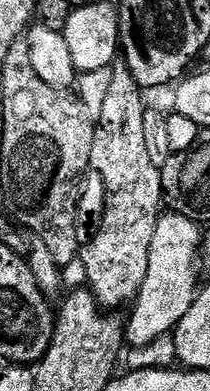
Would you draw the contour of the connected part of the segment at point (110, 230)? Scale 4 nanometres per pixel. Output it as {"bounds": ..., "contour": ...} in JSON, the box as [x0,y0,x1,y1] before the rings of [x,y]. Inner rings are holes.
{"bounds":[82,58,164,310],"contour":[[[123,58],[113,63],[110,74],[110,87],[102,105],[102,114],[94,121],[96,133],[92,147],[91,171],[100,175],[104,183],[104,217],[100,220],[100,229],[92,241],[85,243],[82,248],[82,264],[84,272],[88,275],[87,283],[90,291],[96,298],[97,304],[104,310],[120,310],[123,304],[131,305],[142,284],[146,281],[147,266],[150,262],[150,248],[154,239],[155,227],[162,215],[162,201],[164,200],[164,187],[160,177],[160,169],[150,162],[149,151],[145,143],[145,123],[143,114],[145,108],[142,104],[140,83],[130,74],[128,63]]]}

